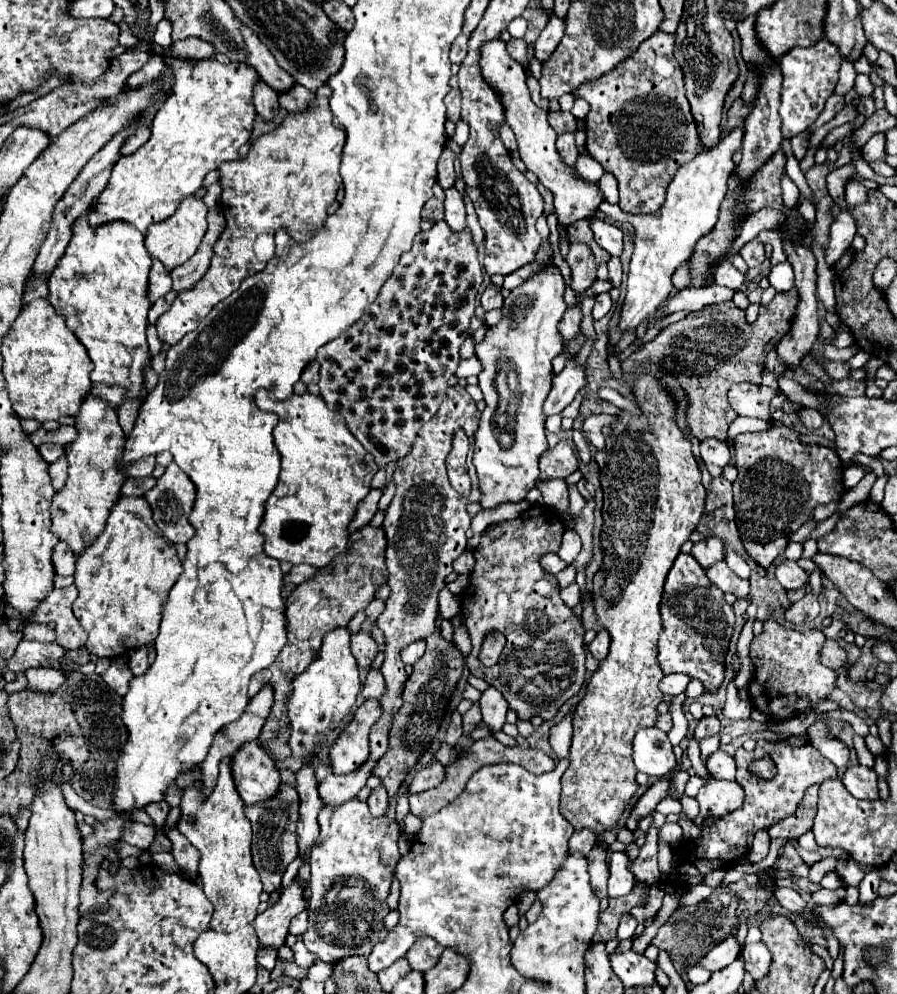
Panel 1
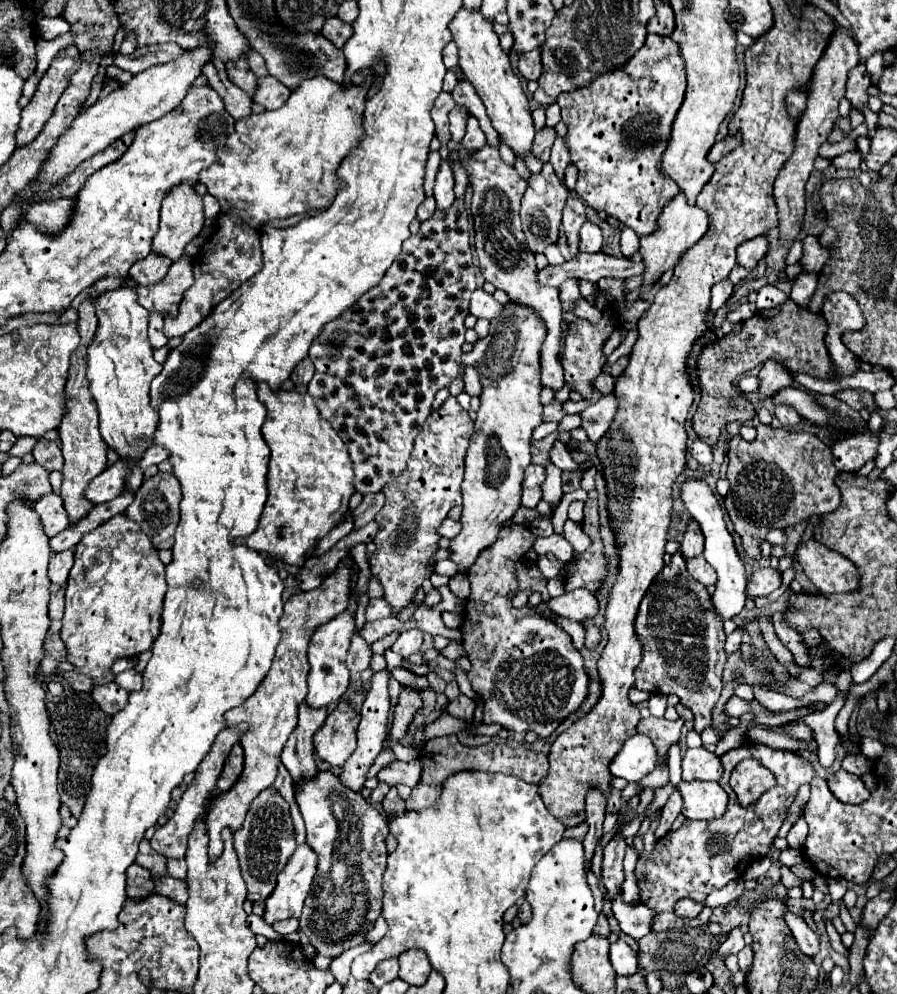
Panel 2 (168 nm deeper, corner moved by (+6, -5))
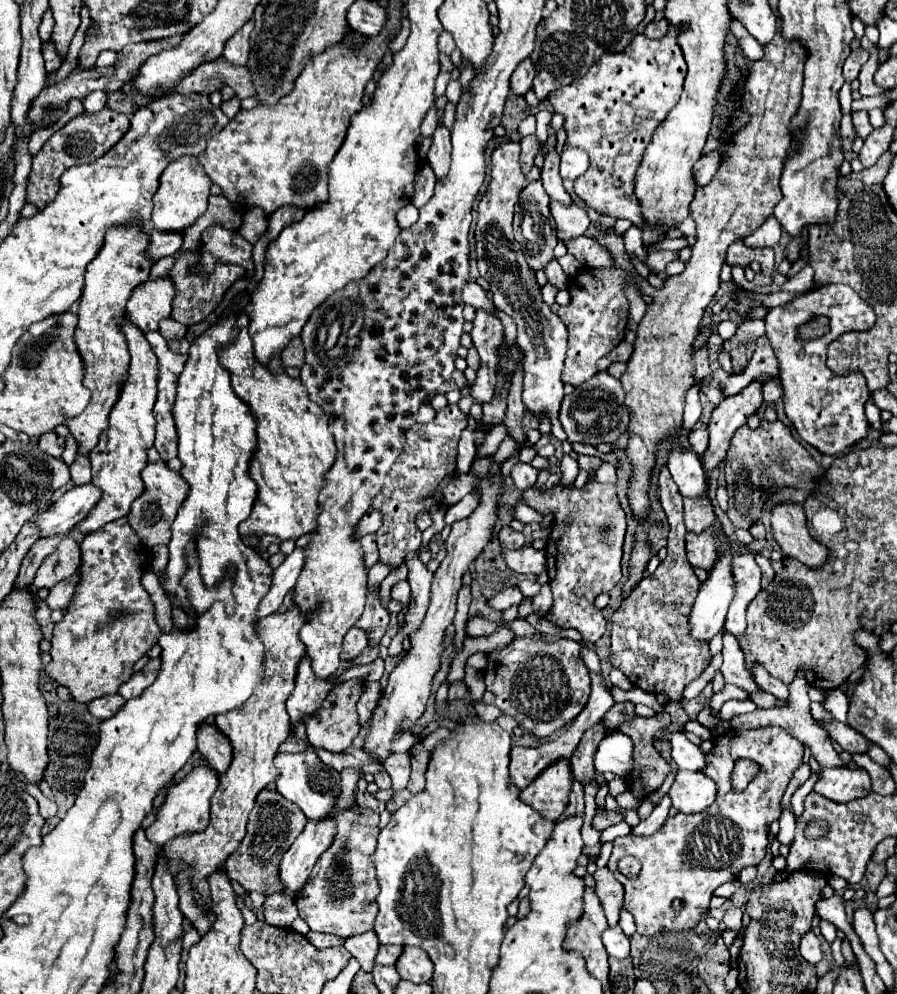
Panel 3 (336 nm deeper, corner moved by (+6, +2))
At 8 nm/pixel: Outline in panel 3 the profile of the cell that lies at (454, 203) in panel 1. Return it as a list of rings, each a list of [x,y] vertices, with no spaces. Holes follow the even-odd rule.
[[[438,123],[436,131],[432,133],[432,147],[428,151],[428,163],[438,179],[442,179],[444,171],[448,171],[448,159],[450,159],[450,131]]]

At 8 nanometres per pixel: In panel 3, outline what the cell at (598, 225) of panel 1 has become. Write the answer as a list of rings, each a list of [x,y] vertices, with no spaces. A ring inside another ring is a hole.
[[[550,201],[550,213],[556,221],[558,239],[576,239],[584,235],[590,225],[586,211],[578,205],[562,205],[558,201]]]

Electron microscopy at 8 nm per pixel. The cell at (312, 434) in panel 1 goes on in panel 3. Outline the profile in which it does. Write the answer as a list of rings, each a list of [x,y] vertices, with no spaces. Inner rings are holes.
[[[250,339],[232,341],[222,355],[222,365],[230,371],[234,393],[252,411],[258,437],[248,469],[248,475],[258,485],[258,497],[254,501],[250,517],[244,519],[238,527],[240,535],[276,535],[280,539],[298,539],[316,527],[316,511],[320,511],[316,495],[322,487],[324,471],[328,471],[328,467],[332,467],[332,459],[336,459],[336,445],[332,433],[328,431],[328,417],[324,415],[324,411],[320,411],[320,407],[316,407],[316,403],[308,399],[308,391],[300,383],[300,379],[292,379],[286,373],[274,373],[270,367],[258,363]]]

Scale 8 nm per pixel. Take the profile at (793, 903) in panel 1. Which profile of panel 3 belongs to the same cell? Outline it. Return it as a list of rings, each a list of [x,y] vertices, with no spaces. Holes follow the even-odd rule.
[[[810,931],[802,937],[800,941],[800,955],[810,963],[810,965],[816,965],[822,961],[822,949],[820,949],[820,941],[818,937]]]

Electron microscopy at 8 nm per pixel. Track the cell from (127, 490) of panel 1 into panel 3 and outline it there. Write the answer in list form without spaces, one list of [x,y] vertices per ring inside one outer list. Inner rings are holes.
[[[60,535],[60,537],[50,537],[50,539],[40,539],[40,541],[36,541],[36,543],[30,547],[30,551],[26,553],[26,557],[24,557],[24,561],[22,561],[20,573],[18,573],[16,581],[14,581],[14,587],[16,587],[16,589],[26,587],[26,585],[32,585],[34,573],[38,571],[40,563],[44,561],[46,555],[50,555],[50,553],[56,549],[56,545],[58,545],[60,539],[62,539],[62,535]]]

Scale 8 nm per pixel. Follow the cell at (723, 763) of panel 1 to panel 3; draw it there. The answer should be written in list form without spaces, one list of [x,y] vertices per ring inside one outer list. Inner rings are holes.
[[[672,733],[672,761],[686,771],[700,771],[704,769],[704,753],[698,745],[690,743],[684,733]]]

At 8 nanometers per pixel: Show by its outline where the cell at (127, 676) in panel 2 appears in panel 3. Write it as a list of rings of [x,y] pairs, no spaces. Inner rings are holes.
[[[150,659],[148,665],[146,665],[142,671],[134,673],[134,675],[128,679],[128,683],[124,683],[124,685],[120,687],[118,693],[120,693],[126,701],[138,697],[146,687],[150,687],[150,685],[156,681],[158,671],[160,671],[160,659]]]

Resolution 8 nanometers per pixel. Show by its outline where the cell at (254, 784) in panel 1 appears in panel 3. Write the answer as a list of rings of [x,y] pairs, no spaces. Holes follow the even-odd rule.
[[[200,723],[196,731],[196,751],[200,753],[200,761],[208,765],[218,775],[228,769],[228,763],[232,761],[232,747],[220,731],[216,731],[214,725]]]

